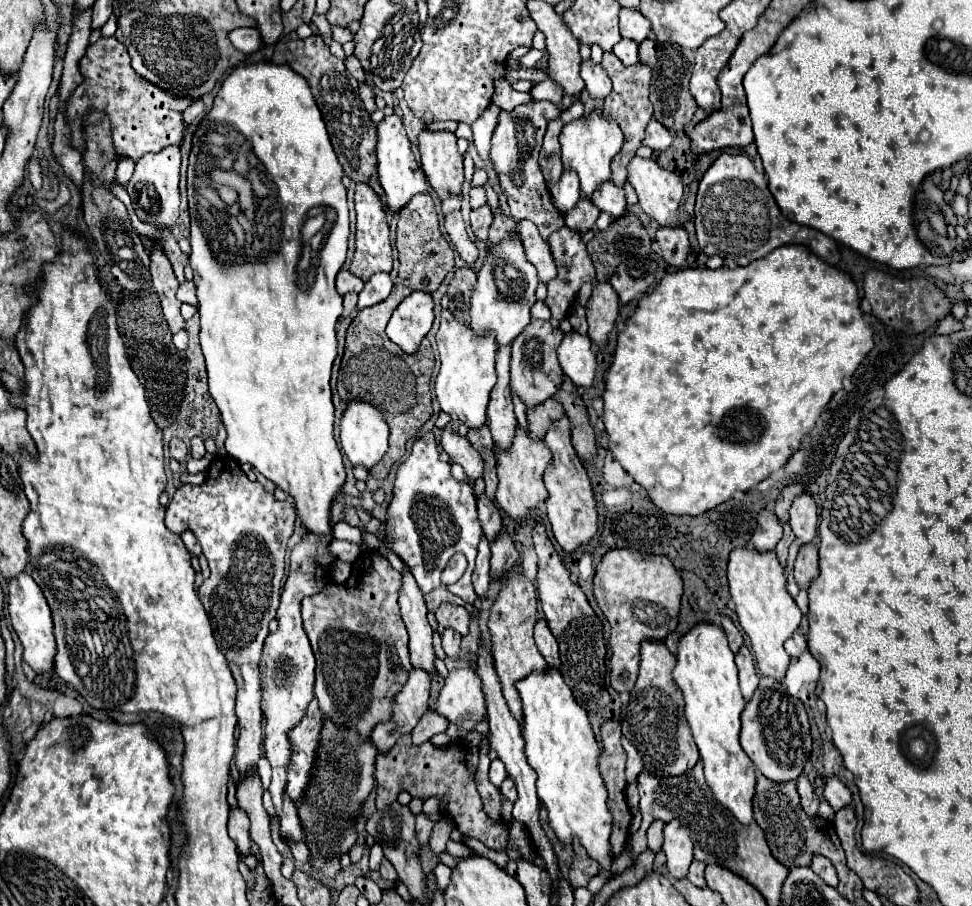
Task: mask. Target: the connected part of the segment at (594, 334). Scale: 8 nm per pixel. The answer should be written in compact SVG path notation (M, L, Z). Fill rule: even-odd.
M595 282L585 310L589 322L589 338L597 348L605 348L607 334L615 326L619 314L619 298L609 282Z

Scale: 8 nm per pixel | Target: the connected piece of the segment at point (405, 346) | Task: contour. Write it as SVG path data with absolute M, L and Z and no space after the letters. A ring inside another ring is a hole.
M411 292L393 312L387 336L403 352L415 354L433 324L433 298L427 292Z

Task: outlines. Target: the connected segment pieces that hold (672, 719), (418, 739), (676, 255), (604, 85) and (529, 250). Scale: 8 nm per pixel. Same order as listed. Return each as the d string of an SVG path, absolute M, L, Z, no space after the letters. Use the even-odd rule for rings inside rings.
M645 640L641 644L641 662L639 662L637 684L629 692L631 698L629 698L627 706L623 706L623 710L621 710L623 736L637 746L645 768L649 772L657 774L657 776L679 776L679 774L691 770L695 766L695 762L699 760L699 752L697 752L695 740L693 740L691 730L687 728L687 720L683 716L683 694L679 692L679 688L675 686L673 676L671 676L673 668L675 668L675 656L667 650L667 646L663 642Z
M427 712L421 720L419 720L419 724L413 728L413 744L423 744L423 742L427 742L433 734L439 734L439 732L445 732L447 730L447 726L449 726L449 720L447 718L443 718L443 716L439 716L439 714L435 714L435 712Z
M661 226L657 230L657 244L661 248L661 254L667 264L671 266L683 266L691 246L689 238L683 226Z
M593 60L581 62L581 78L585 80L585 90L595 100L603 100L611 92L611 80L601 64L593 64Z
M527 220L519 222L519 234L521 234L521 240L523 240L527 260L539 272L539 280L541 282L553 280L557 276L557 266L555 266L551 246L547 244L547 240L543 240L539 236L539 230L535 228L535 224L531 224Z

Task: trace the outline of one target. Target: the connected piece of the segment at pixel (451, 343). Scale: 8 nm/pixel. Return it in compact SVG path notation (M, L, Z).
M443 310L435 340L439 348L439 360L441 360L441 368L435 378L435 394L441 410L449 412L469 428L483 426L487 404L489 404L489 392L497 382L495 336L479 336L467 324L457 322L449 310Z

